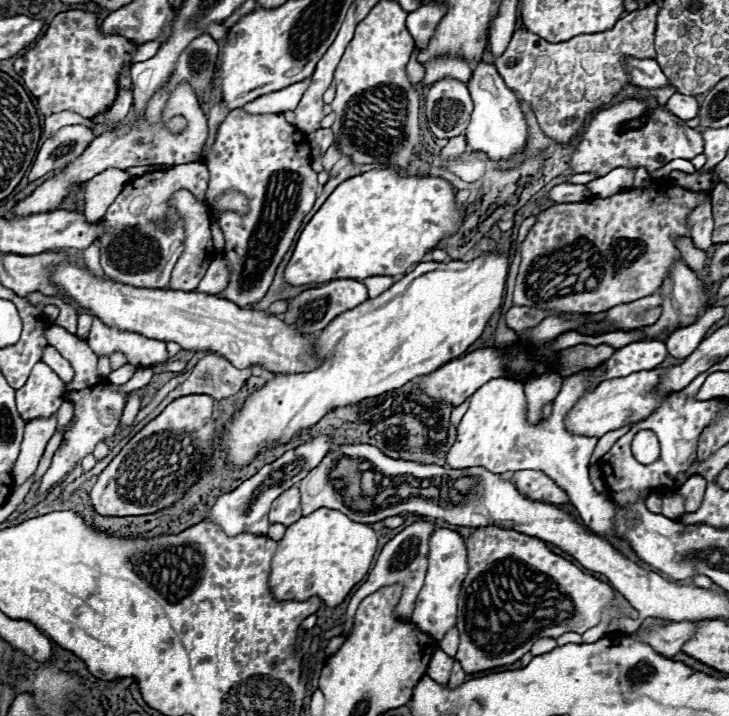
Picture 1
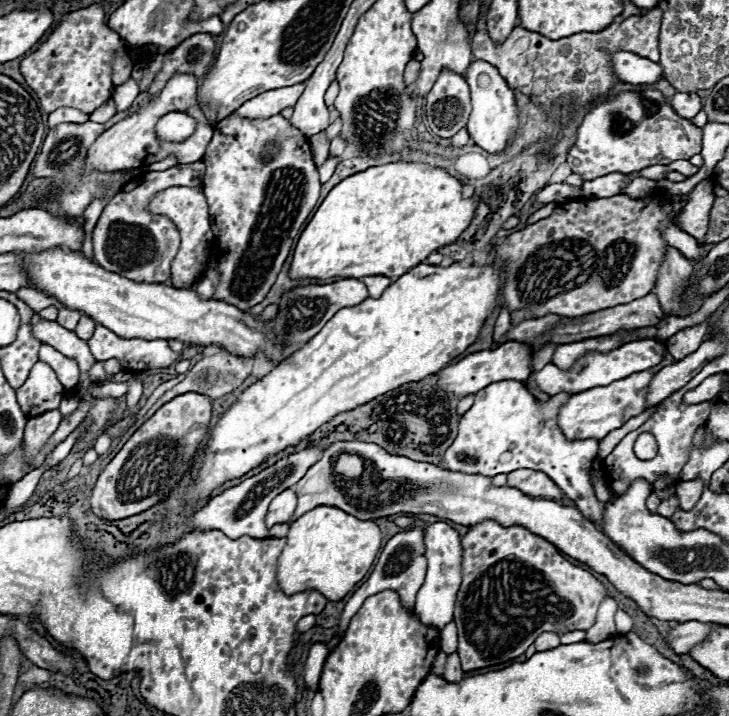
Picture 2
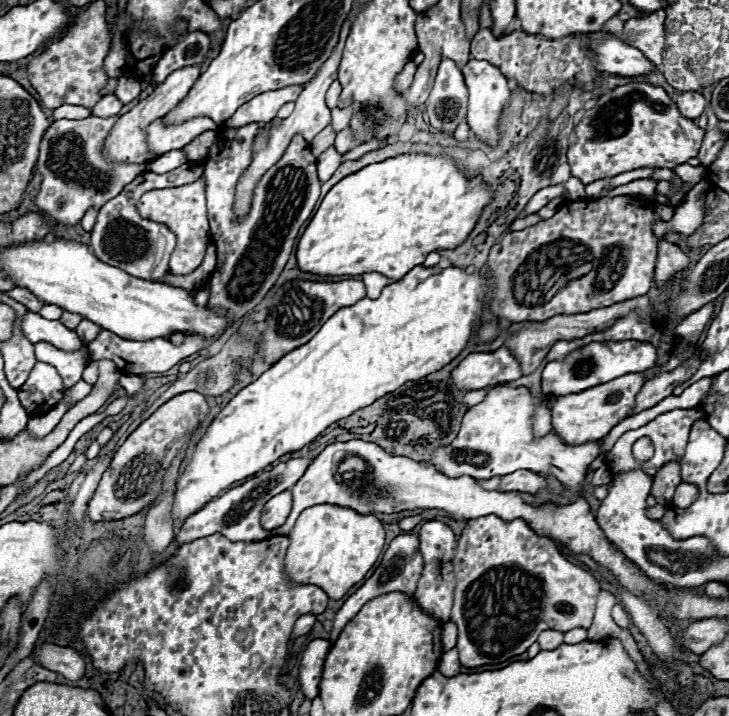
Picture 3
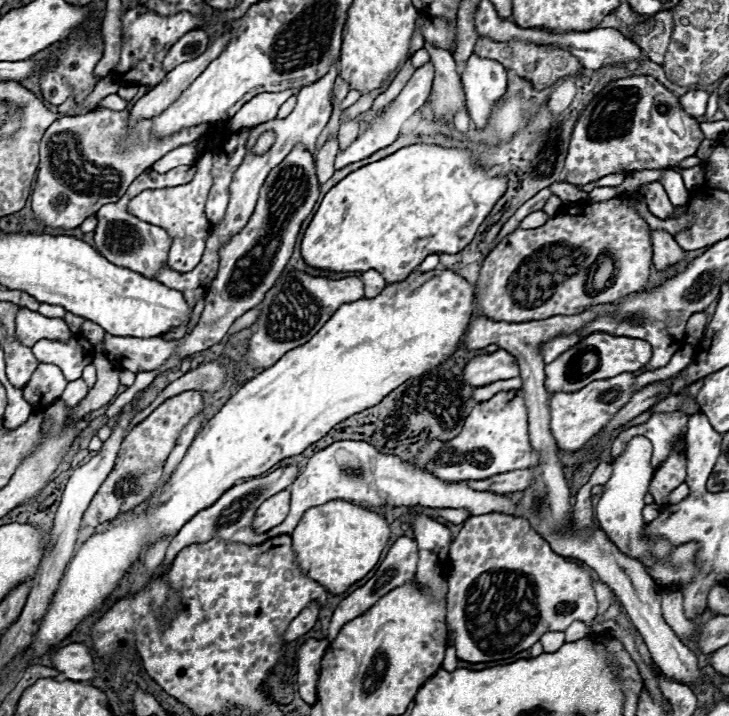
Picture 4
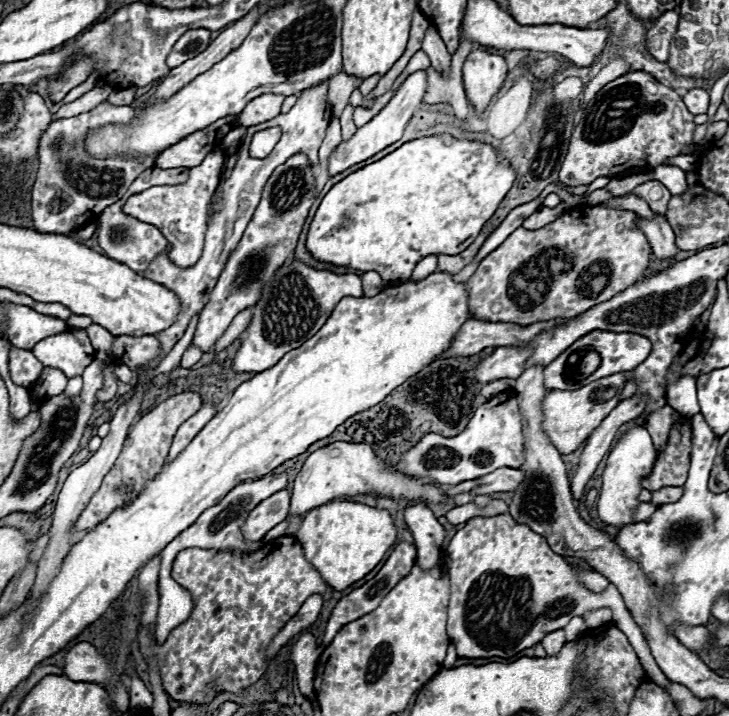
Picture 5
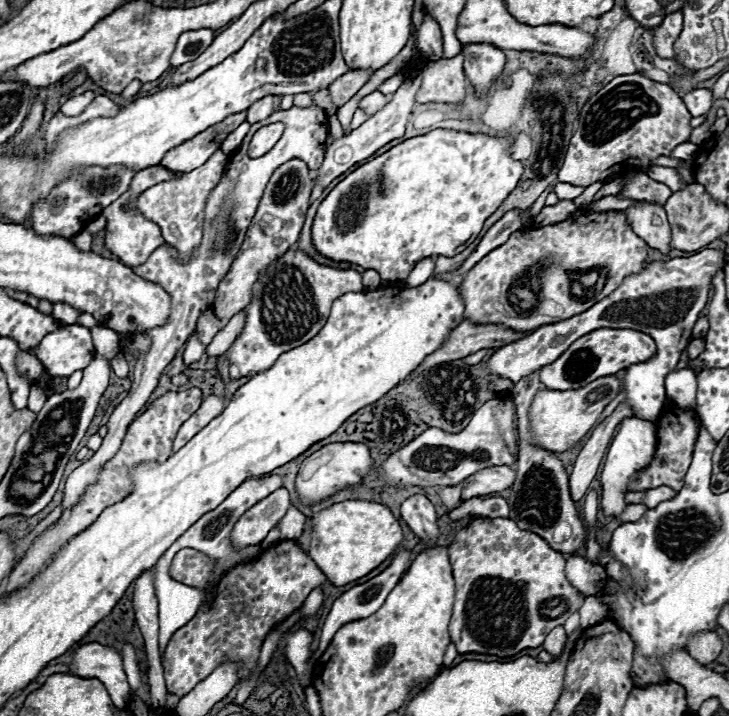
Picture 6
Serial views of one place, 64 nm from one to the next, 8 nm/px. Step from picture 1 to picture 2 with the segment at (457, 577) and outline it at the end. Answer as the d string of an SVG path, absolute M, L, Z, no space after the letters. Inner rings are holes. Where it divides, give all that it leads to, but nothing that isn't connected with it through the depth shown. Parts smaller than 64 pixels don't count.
M436 522L426 528L424 534L424 544L426 544L426 560L428 560L428 574L418 590L416 596L416 608L414 614L420 618L424 626L442 630L446 624L454 620L454 604L456 604L456 592L462 582L462 544L460 536L456 530L452 530L444 522Z

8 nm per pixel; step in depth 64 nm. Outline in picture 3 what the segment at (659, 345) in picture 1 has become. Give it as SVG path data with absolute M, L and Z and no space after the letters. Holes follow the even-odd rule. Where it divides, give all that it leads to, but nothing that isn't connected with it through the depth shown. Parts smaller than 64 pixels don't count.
M626 340L626 342L592 342L572 354L568 354L562 362L548 362L542 370L542 392L548 396L562 396L588 390L592 386L610 382L624 374L644 372L646 368L656 364L656 348L650 342Z

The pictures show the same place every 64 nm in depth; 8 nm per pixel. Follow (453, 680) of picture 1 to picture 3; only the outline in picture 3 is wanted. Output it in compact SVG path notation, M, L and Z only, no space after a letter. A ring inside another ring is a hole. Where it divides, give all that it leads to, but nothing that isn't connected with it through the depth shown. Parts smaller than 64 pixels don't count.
M456 648L442 654L442 660L440 660L440 664L438 664L438 670L440 670L444 676L458 676L458 674L462 672L462 670L460 670L460 662L458 662L458 652L456 652Z

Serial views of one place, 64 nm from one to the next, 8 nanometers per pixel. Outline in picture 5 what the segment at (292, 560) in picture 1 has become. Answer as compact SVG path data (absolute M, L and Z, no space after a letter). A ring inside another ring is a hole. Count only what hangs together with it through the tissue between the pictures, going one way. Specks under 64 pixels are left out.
M334 500L312 508L298 532L296 542L304 550L304 558L320 572L324 582L334 590L346 590L350 584L362 580L388 552L396 540L396 528L386 510L370 508L360 502Z

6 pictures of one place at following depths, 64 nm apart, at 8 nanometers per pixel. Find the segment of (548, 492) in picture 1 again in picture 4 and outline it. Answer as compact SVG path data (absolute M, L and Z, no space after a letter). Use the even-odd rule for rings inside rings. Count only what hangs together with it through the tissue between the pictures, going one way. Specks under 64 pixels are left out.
M516 470L516 472L504 472L504 474L496 474L490 478L492 492L498 494L510 494L510 492L518 492L524 488L532 486L532 472L530 470Z

